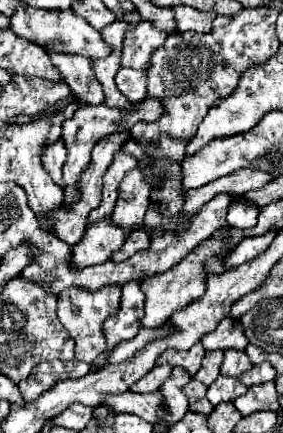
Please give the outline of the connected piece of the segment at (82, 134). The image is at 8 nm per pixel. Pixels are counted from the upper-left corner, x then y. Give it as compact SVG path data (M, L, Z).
M146 99L140 101L136 105L130 105L128 109L118 109L118 107L108 107L108 105L80 105L78 111L74 113L72 119L68 119L62 125L62 139L64 145L68 149L68 159L64 163L64 177L66 177L66 189L64 189L64 207L72 205L74 201L78 201L78 189L76 189L76 179L82 175L82 171L86 169L86 165L90 165L90 153L92 147L112 135L112 133L122 133L122 131L130 131L138 121L150 123L150 121L158 121L158 117L162 117L164 113L164 103L160 99Z

